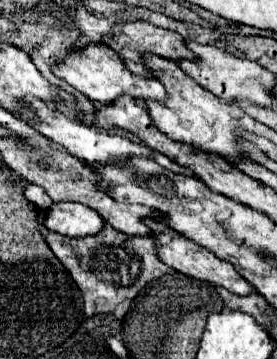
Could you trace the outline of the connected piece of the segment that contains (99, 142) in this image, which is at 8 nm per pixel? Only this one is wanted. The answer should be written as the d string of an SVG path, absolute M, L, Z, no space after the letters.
M32 100L32 108L36 108L36 116L40 116L40 120L26 120L26 122L28 122L36 132L40 132L42 136L46 136L46 138L50 138L52 142L60 144L68 154L76 156L78 160L110 164L114 156L132 156L132 154L138 154L138 156L150 156L150 158L154 158L154 160L156 160L162 168L166 168L166 170L172 170L172 172L186 172L186 174L190 172L188 168L178 166L176 162L168 160L164 154L154 152L154 150L150 150L150 148L144 146L144 144L132 144L130 140L126 140L126 138L122 138L122 136L112 136L112 134L96 132L94 128L82 126L82 124L78 124L74 118L70 118L70 116L66 116L66 114L62 114L62 112L50 108L50 106L46 106L46 104L40 104L40 100Z

